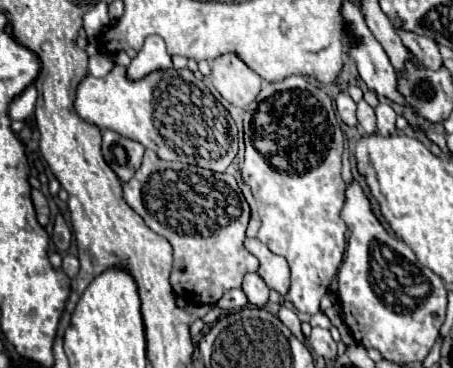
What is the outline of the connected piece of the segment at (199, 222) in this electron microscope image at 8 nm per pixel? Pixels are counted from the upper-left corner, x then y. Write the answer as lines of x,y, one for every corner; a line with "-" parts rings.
147,150
141,168
135,172
131,182
123,184
123,198
155,234
167,238
169,244
173,246
171,286
175,294
183,298
187,304
213,304
229,288
241,288
241,280
247,272
257,272
259,260
243,246
245,228
249,222
249,204
235,176
227,172
217,174
207,168
183,162
165,162
155,152

